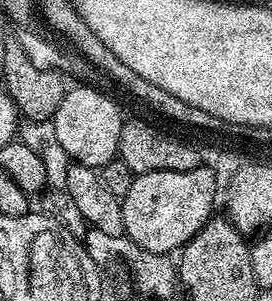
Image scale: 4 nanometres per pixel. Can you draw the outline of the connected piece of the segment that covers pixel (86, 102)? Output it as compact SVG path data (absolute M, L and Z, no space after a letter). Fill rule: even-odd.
M77 87L66 90L59 109L53 114L52 122L59 142L73 163L100 168L118 158L117 146L121 136L123 116L113 99L108 99L93 87Z

